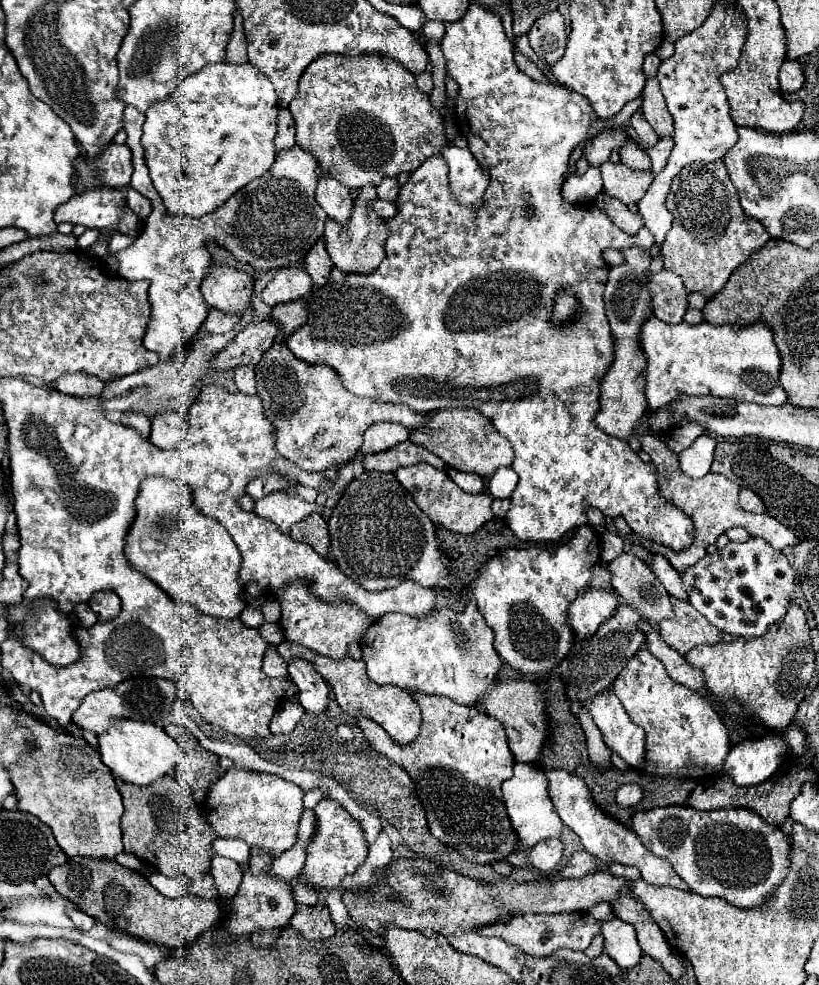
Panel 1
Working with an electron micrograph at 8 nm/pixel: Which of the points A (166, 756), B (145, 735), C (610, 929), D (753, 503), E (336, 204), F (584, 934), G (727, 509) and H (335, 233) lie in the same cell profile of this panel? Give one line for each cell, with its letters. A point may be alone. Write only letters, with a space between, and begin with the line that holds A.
A B
C
D
E
F
G
H

